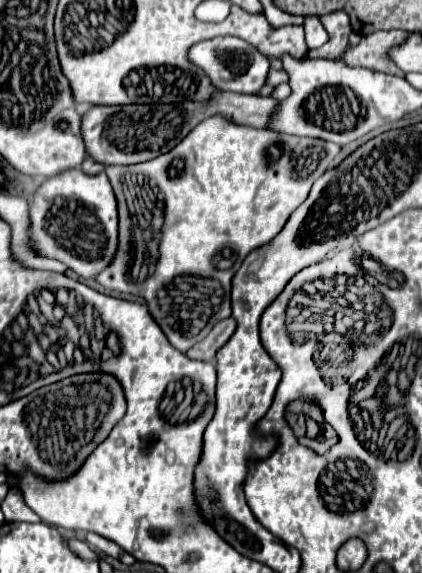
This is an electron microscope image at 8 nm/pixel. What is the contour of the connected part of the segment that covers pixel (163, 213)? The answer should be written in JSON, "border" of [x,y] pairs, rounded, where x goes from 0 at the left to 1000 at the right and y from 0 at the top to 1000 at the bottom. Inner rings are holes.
{"border":[[[512,199],[479,209],[412,262],[355,283],[322,290],[256,290],[251,304],[280,349],[284,443],[251,475],[232,478],[227,492],[275,510],[308,510],[318,517],[336,513],[355,548],[384,569],[403,600],[427,614],[441,614],[483,593],[517,558],[545,551],[545,489],[583,443],[621,426],[635,426],[668,401],[687,373],[730,346],[749,311],[768,304],[763,293],[749,293],[749,300],[730,311],[701,307],[692,265],[706,248],[711,237],[573,220],[526,199]],[[436,478],[460,482],[445,482],[445,496],[422,496],[417,489],[431,492]]]}

